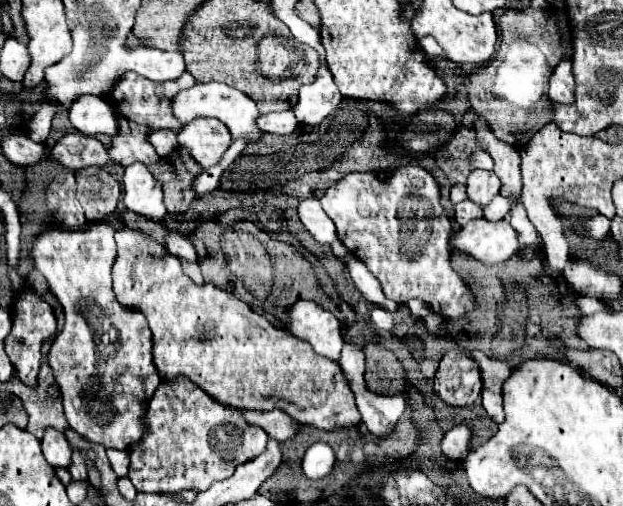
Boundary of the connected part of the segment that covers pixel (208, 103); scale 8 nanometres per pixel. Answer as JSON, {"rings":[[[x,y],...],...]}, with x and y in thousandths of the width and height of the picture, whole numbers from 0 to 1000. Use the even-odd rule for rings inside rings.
{"rings":[[[318,162],[302,178],[289,178],[279,190],[276,206],[279,206],[279,225],[292,245],[299,245],[302,237],[308,237],[315,229],[340,229],[340,233],[350,233],[356,245],[363,245],[363,253],[369,257],[369,265],[376,273],[392,273],[398,285],[414,281],[424,269],[424,261],[417,261],[417,253],[411,253],[411,237],[417,229],[411,202],[404,202],[395,186],[388,186],[385,178],[369,174],[363,166],[347,166],[347,162],[321,166]]]}

